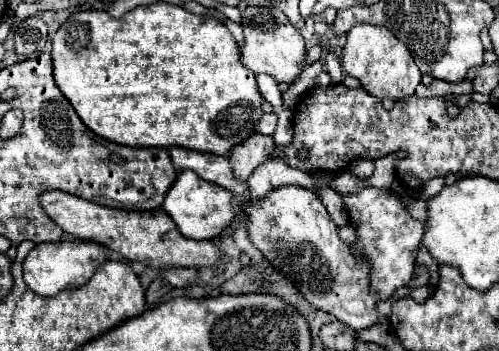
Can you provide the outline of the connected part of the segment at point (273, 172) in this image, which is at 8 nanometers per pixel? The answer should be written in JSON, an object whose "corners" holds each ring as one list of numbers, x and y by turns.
{"corners":[[268,159,248,179,251,199,258,199,258,197,266,195,270,189,274,189,278,185,300,185,300,187,308,187,308,189,316,191,316,183,308,173,304,173,300,169,298,171,292,169,282,159]]}

